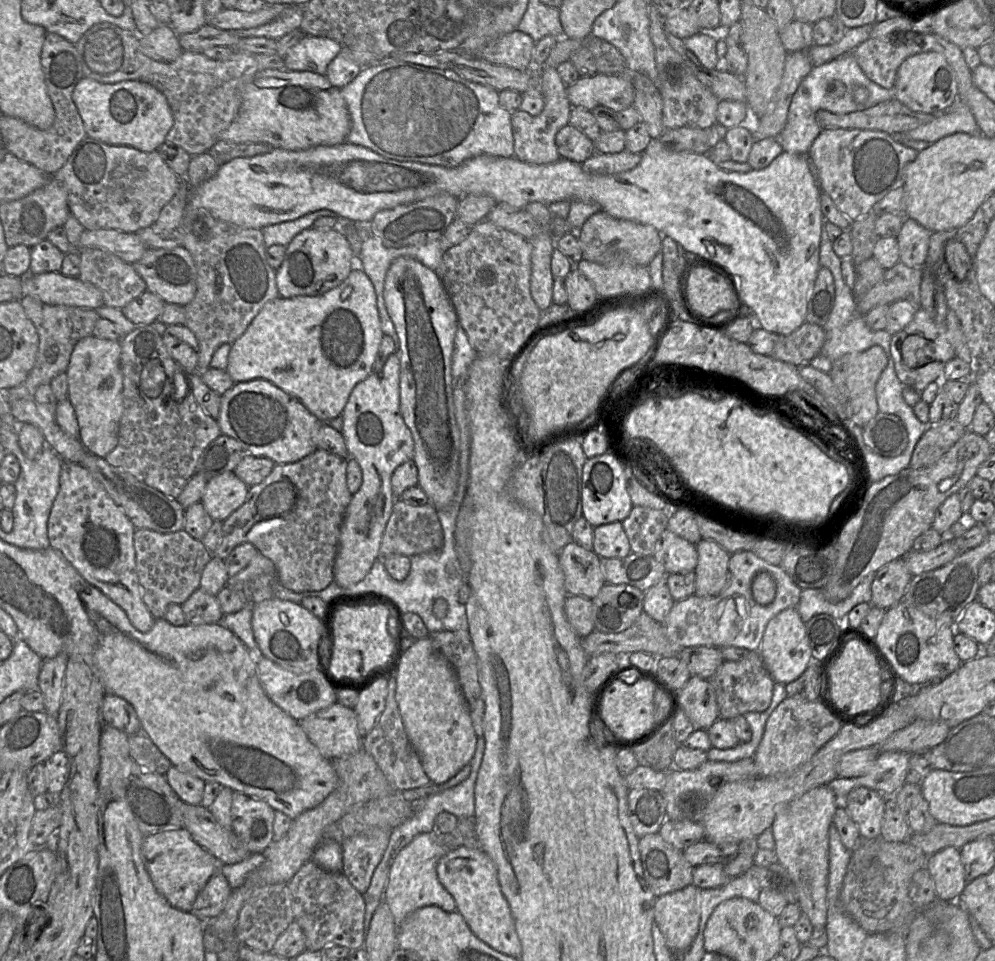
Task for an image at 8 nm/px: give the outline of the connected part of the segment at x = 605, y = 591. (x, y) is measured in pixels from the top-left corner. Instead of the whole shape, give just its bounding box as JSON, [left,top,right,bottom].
[592,583,644,634]

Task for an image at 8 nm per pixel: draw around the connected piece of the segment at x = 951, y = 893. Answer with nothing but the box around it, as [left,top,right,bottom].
[926,847,966,901]

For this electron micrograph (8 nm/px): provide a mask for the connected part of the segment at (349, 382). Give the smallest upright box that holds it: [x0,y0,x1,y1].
[226,270,384,422]

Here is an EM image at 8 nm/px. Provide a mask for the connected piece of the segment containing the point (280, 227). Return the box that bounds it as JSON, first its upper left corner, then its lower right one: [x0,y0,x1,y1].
[262,209,344,248]

